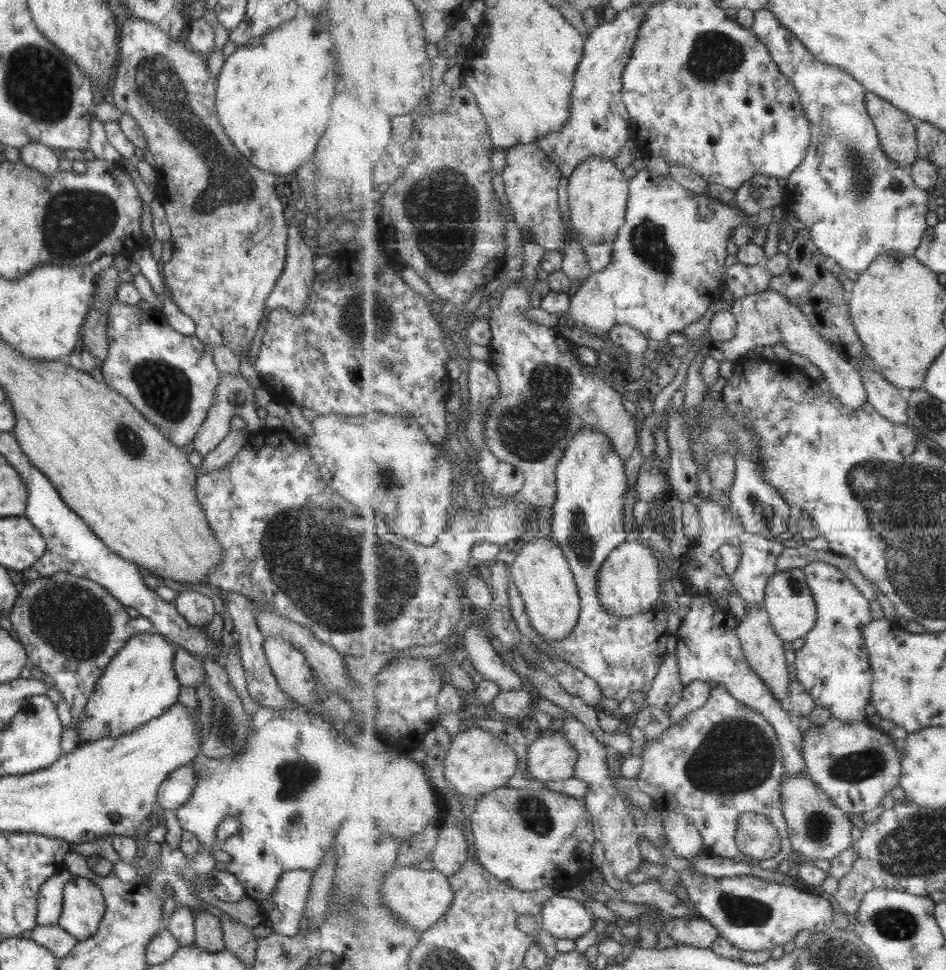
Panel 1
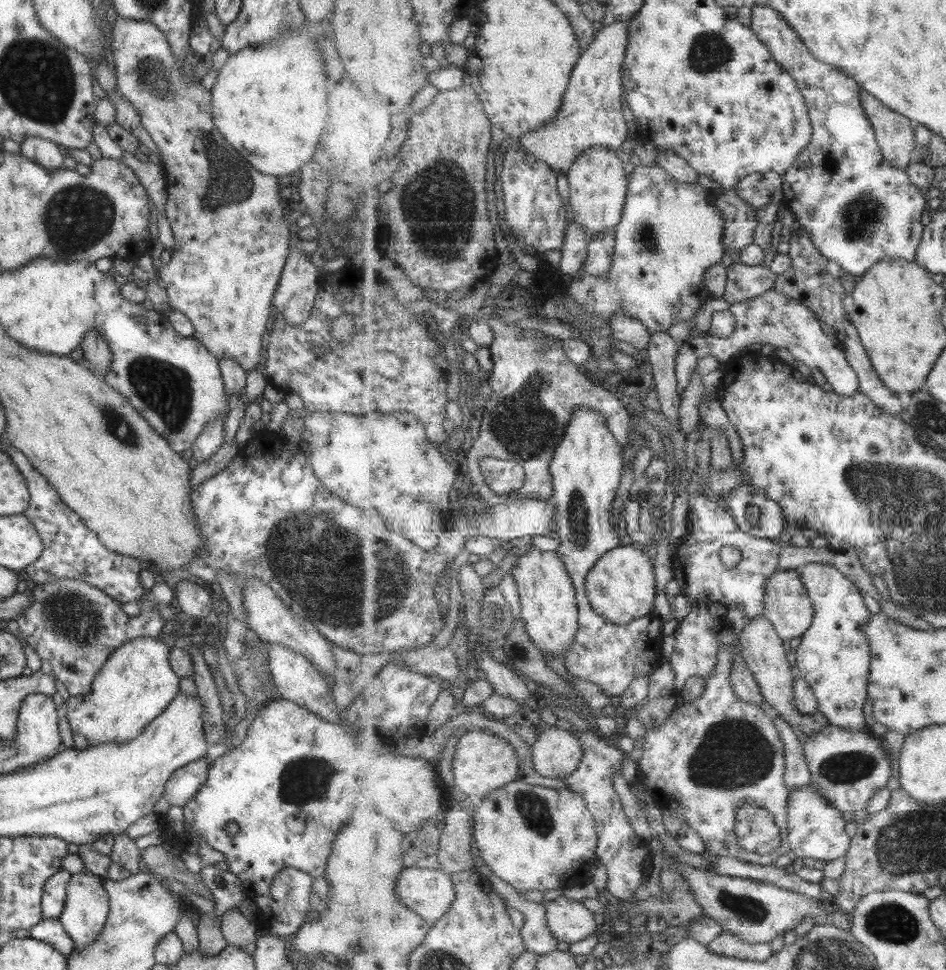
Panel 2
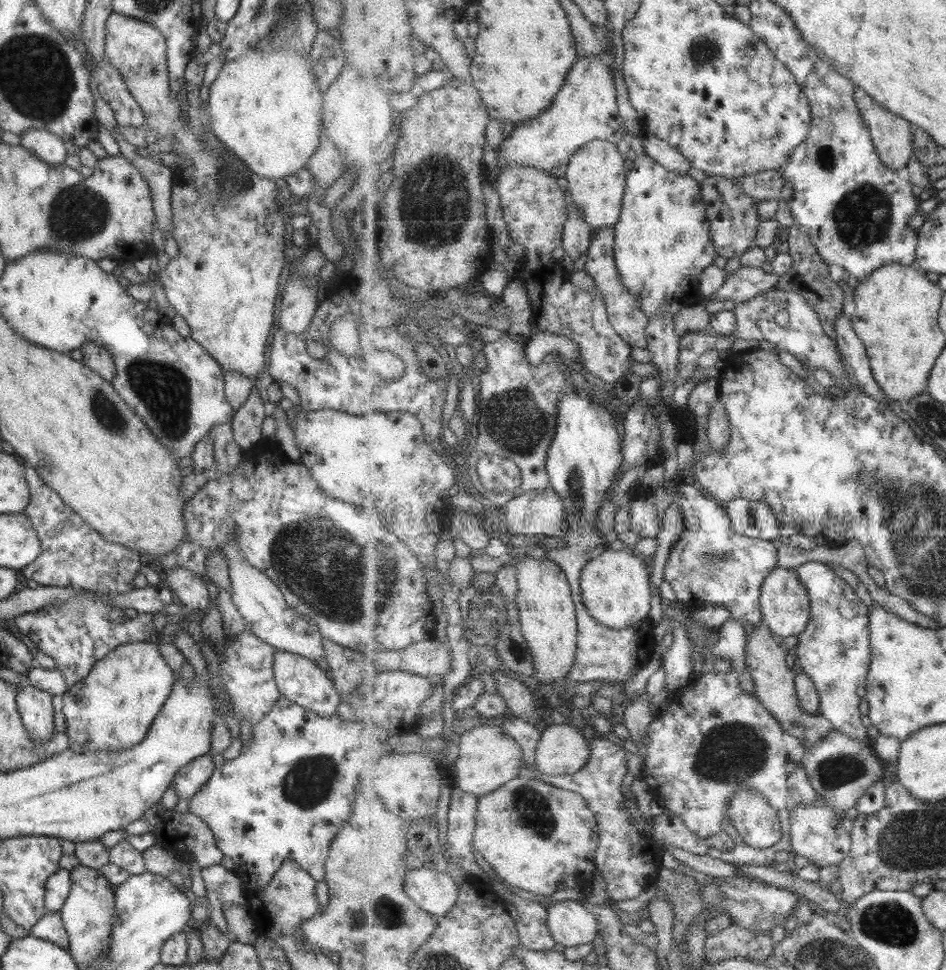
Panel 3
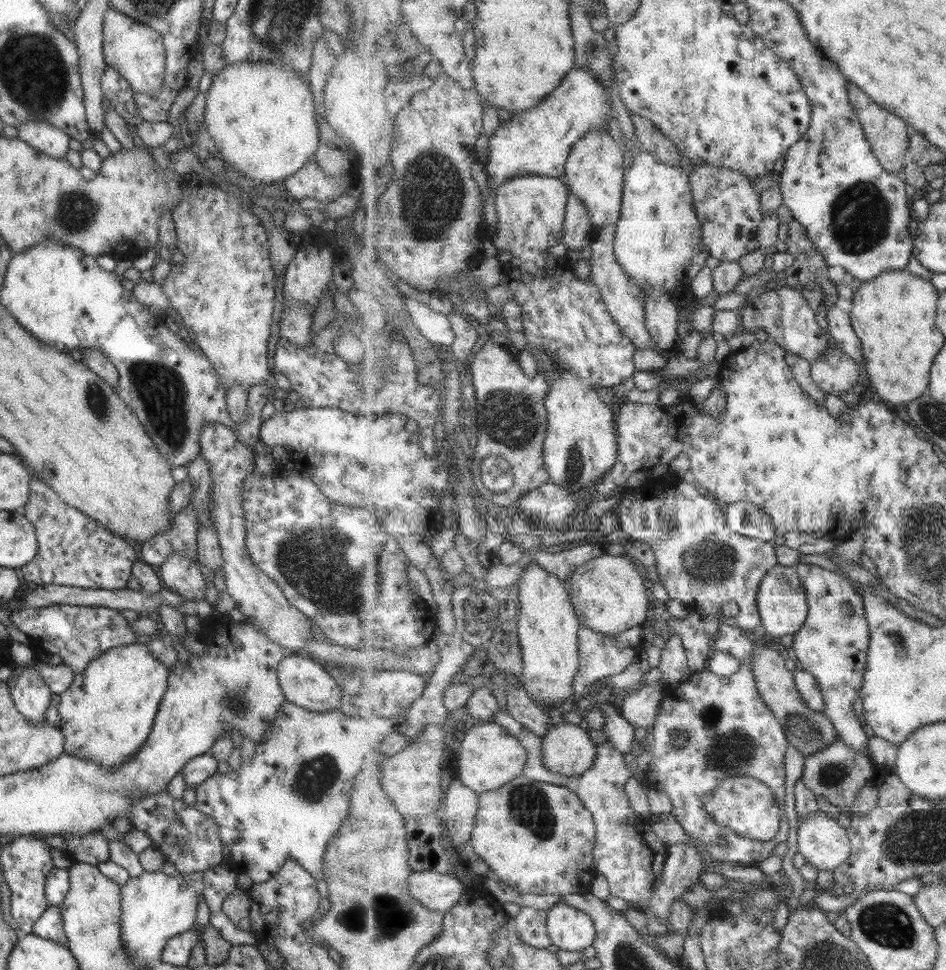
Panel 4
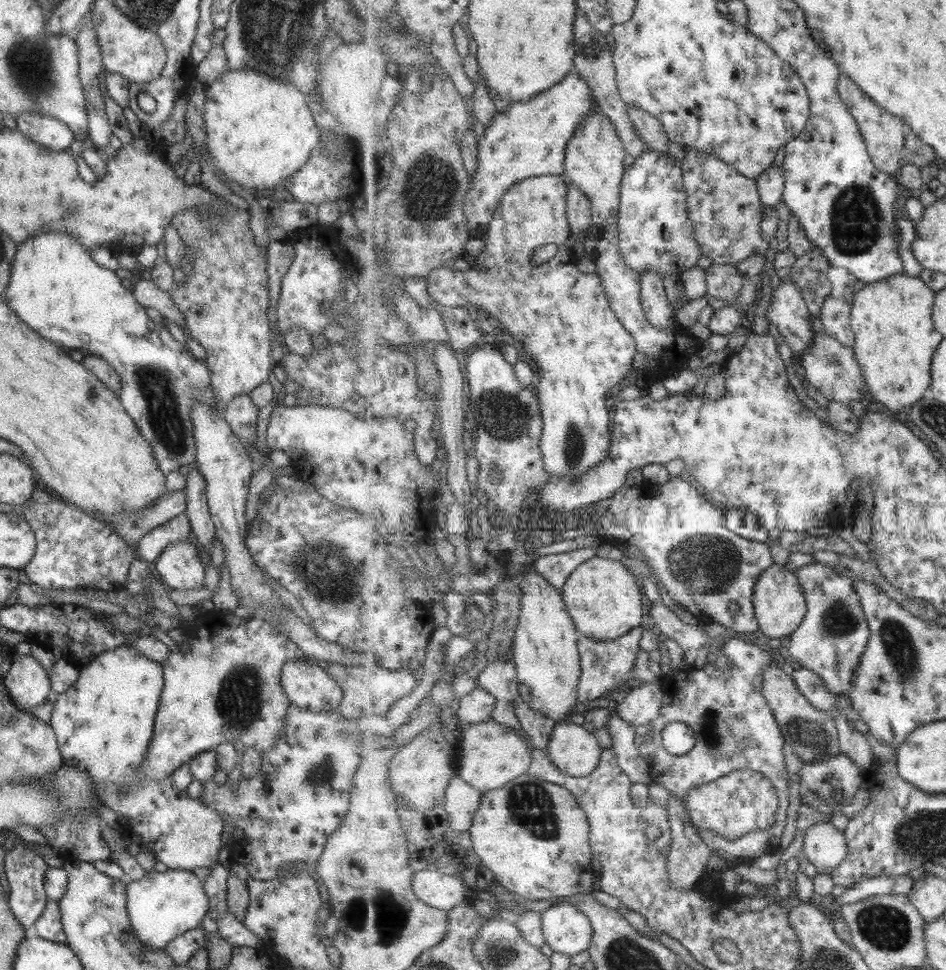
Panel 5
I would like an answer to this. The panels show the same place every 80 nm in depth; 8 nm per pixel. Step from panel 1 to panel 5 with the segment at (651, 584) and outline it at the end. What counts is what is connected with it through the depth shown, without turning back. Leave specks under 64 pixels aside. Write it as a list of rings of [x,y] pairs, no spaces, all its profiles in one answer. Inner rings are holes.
[[[593,557],[581,564],[561,589],[567,610],[580,634],[595,640],[615,640],[641,626],[648,608],[639,581],[639,572],[625,560]]]

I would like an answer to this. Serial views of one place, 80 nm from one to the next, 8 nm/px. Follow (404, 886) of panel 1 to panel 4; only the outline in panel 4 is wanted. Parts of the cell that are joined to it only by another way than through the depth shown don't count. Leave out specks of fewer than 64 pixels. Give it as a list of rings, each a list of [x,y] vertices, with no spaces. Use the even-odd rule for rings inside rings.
[[[421,870],[410,874],[410,893],[423,906],[442,913],[453,910],[462,900],[465,886],[453,874]]]

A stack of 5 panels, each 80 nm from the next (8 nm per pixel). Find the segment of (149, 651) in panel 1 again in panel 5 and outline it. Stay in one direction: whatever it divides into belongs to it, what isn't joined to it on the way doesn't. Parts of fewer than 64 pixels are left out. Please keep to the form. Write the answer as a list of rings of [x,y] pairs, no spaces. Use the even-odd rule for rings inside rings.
[[[119,645],[114,649],[98,654],[95,658],[91,658],[85,666],[78,668],[77,680],[69,686],[67,690],[58,693],[57,699],[53,704],[53,712],[50,713],[46,727],[52,730],[56,738],[57,750],[59,750],[62,762],[69,766],[77,766],[78,770],[84,770],[84,773],[88,774],[88,778],[90,778],[90,782],[92,782],[94,795],[100,800],[102,806],[107,806],[107,808],[113,810],[117,816],[121,816],[121,835],[124,833],[138,836],[140,838],[140,850],[152,852],[155,855],[156,861],[161,862],[161,864],[164,864],[168,869],[192,871],[194,868],[203,868],[203,866],[211,868],[213,865],[217,864],[217,855],[221,846],[221,828],[223,828],[223,824],[220,814],[216,813],[212,808],[203,805],[200,799],[191,798],[186,793],[186,790],[181,792],[176,789],[172,785],[170,775],[167,775],[160,781],[150,781],[142,779],[142,774],[140,773],[140,766],[142,766],[142,762],[144,762],[144,754],[148,751],[151,735],[153,734],[155,714],[158,710],[159,695],[161,694],[162,688],[163,679],[160,664],[147,658],[140,652],[137,652],[131,646]]]

